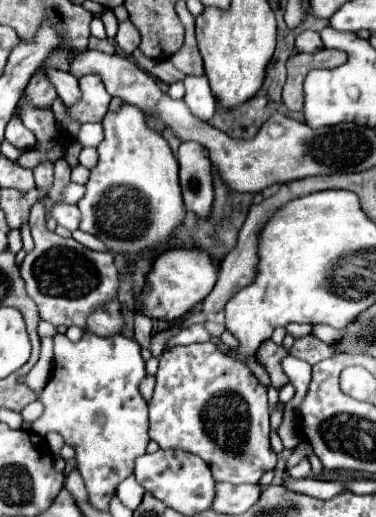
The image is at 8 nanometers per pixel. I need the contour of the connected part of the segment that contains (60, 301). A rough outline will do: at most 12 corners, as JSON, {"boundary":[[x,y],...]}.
{"boundary":[[30,212],[36,248],[20,274],[42,320],[86,326],[116,298],[112,252],[94,252]]}

